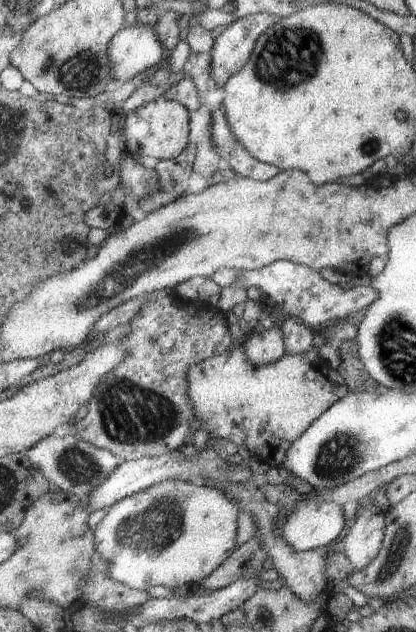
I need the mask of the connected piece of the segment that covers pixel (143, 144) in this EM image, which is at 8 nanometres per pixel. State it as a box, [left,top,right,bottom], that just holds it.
[121,100,192,160]

